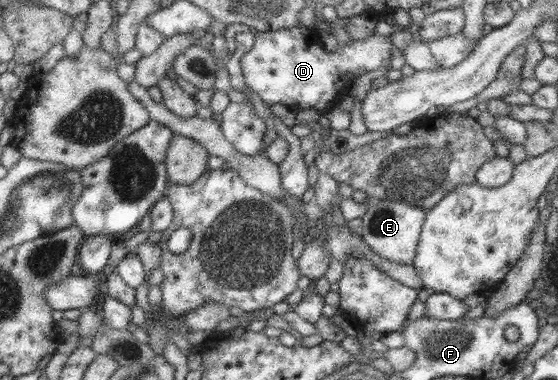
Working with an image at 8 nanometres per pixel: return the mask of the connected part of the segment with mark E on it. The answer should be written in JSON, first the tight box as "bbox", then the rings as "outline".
{"bbox":[358,199,426,264],"outline":[[[377,199],[367,206],[366,213],[360,218],[362,222],[358,233],[362,242],[378,256],[388,262],[412,264],[416,256],[416,247],[426,211],[406,203],[388,199]]]}

